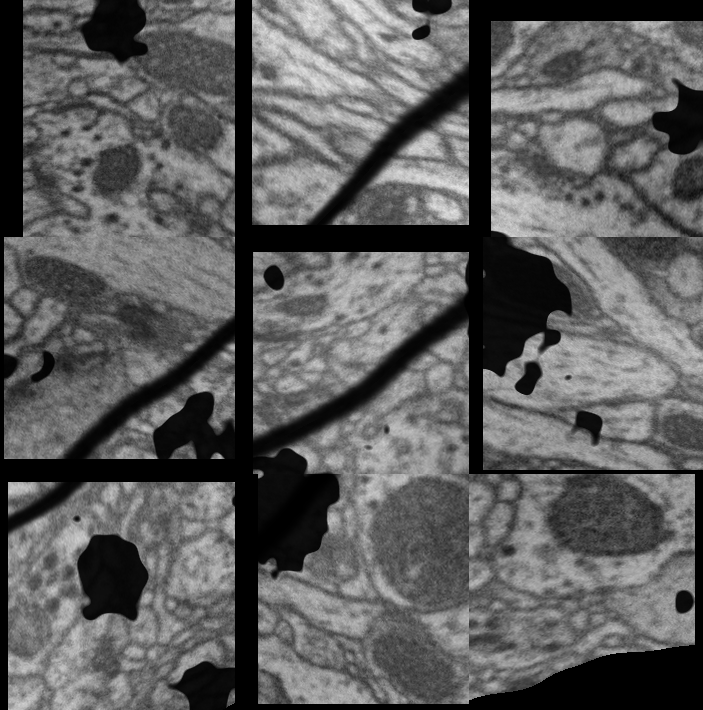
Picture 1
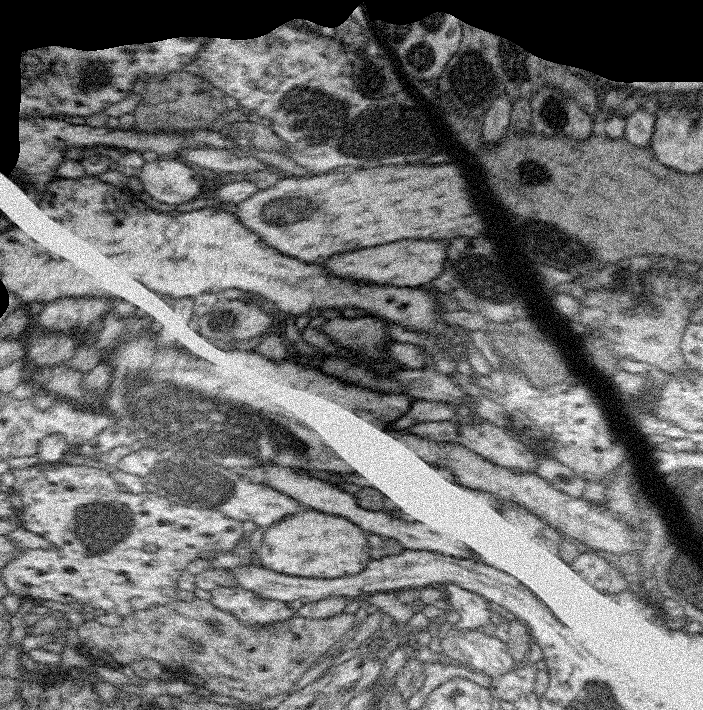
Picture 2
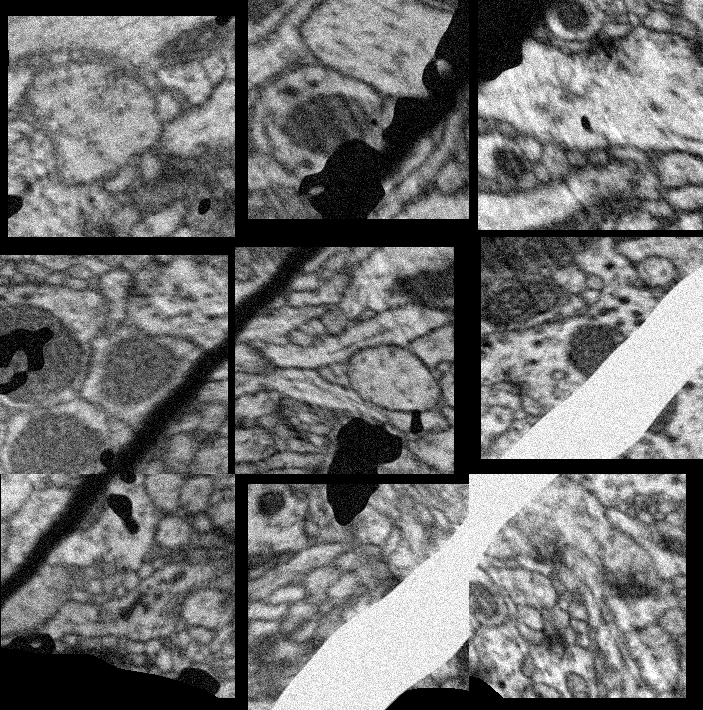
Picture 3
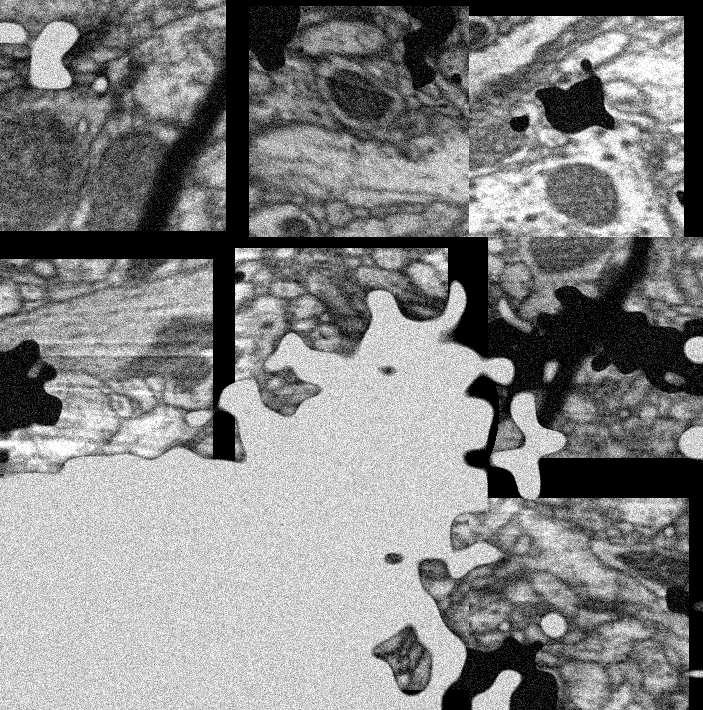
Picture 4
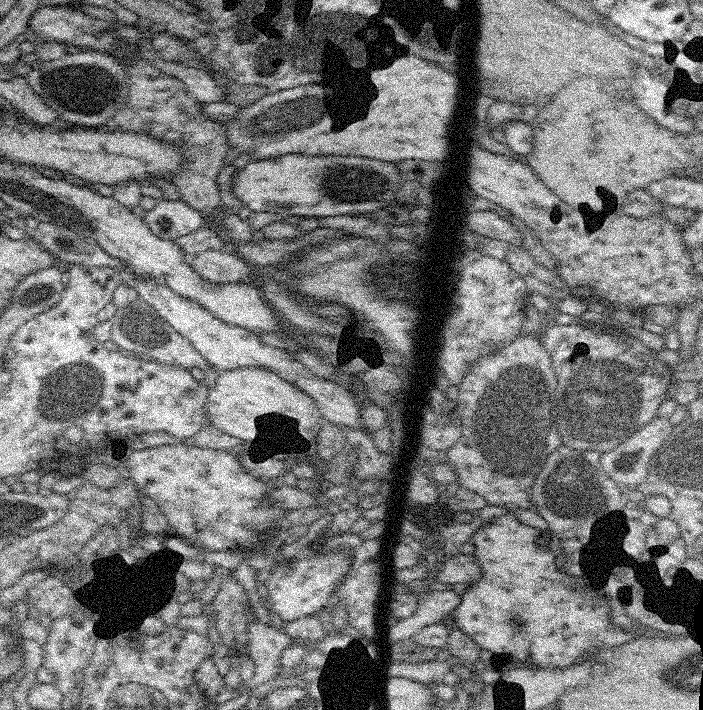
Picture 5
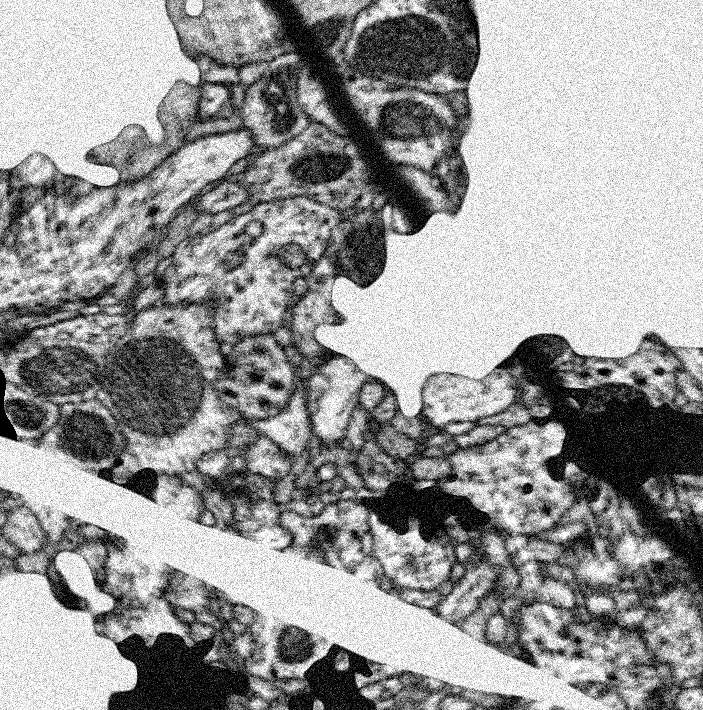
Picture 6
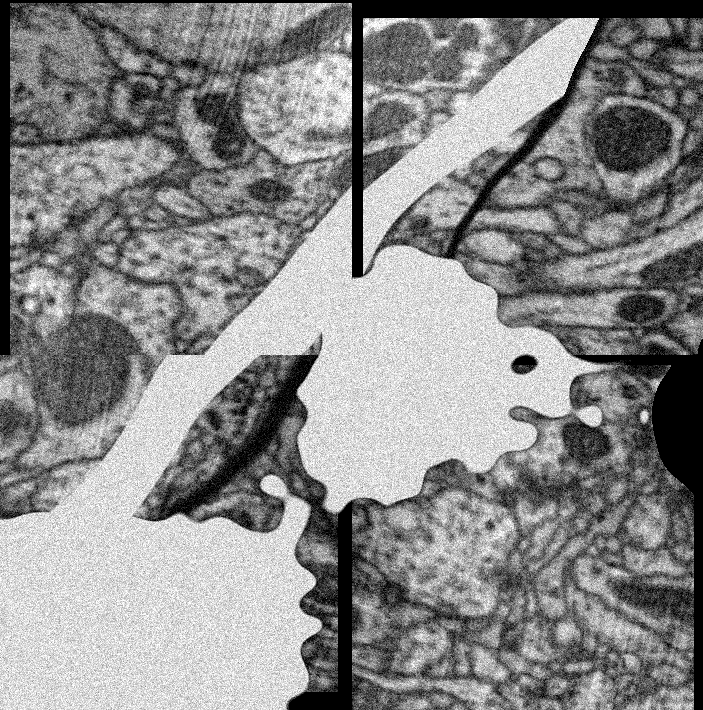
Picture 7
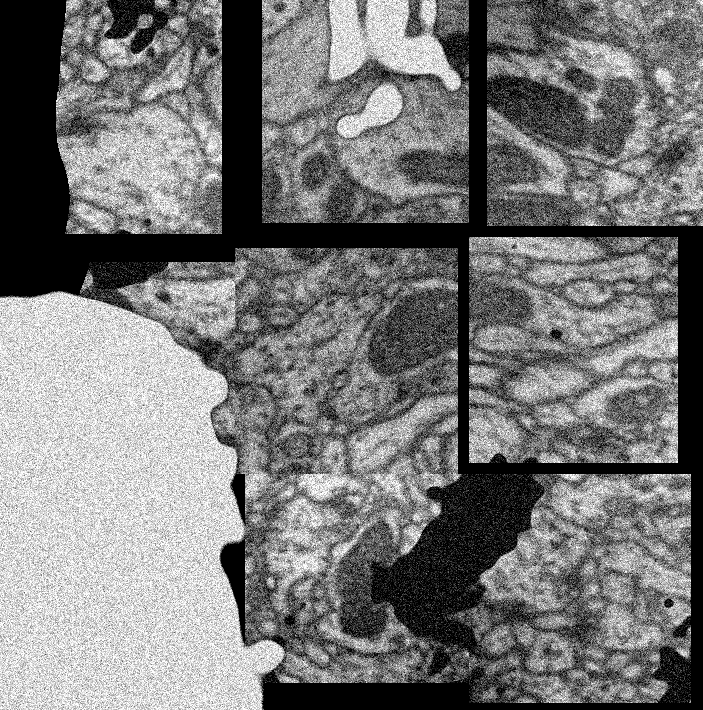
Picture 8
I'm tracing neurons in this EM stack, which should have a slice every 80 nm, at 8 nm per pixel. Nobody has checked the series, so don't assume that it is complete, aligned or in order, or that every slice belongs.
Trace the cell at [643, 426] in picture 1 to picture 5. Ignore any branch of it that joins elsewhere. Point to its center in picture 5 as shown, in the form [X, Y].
[324, 187]

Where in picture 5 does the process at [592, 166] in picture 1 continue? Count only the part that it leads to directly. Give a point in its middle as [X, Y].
[82, 88]

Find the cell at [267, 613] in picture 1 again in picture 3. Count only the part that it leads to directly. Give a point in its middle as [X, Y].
[240, 358]

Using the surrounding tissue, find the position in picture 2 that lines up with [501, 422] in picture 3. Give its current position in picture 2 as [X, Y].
[215, 602]

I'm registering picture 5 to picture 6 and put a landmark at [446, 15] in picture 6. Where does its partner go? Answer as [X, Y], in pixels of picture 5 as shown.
[287, 16]

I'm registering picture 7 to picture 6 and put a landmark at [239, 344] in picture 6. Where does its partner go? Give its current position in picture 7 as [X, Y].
[188, 350]

